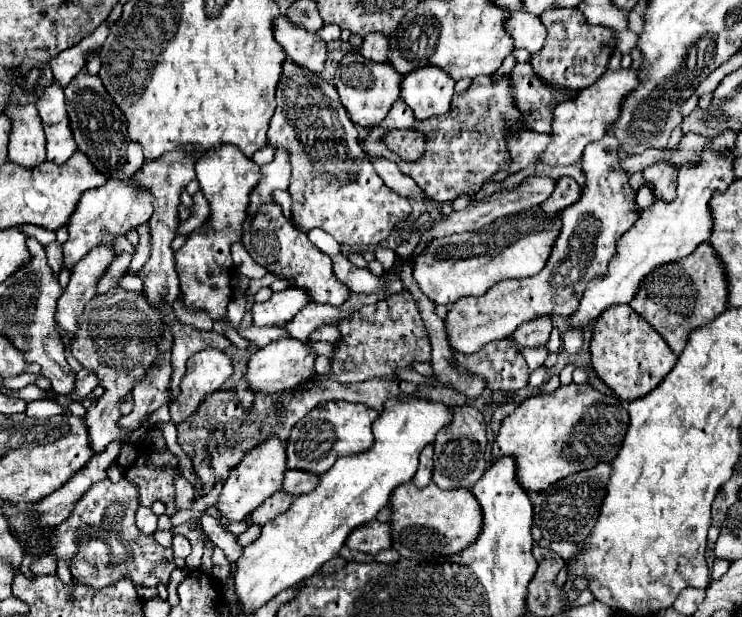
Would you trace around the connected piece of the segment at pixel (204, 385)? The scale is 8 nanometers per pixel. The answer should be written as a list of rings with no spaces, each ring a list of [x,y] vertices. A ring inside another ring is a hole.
[[[207,348],[191,356],[187,360],[187,374],[181,380],[181,396],[169,406],[171,421],[179,423],[189,417],[203,396],[219,390],[231,374],[231,358],[221,350]]]

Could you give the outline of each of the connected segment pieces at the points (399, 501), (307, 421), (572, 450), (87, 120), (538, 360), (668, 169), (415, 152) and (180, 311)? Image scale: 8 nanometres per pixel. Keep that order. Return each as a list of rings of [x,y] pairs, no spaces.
[[[407,482],[395,488],[389,506],[393,508],[393,550],[403,558],[431,560],[463,552],[483,530],[481,506],[467,488],[441,490],[435,482],[429,482],[425,488],[417,488],[413,482]]]
[[[331,400],[325,404],[319,404],[315,410],[311,410],[305,418],[301,418],[289,436],[287,444],[287,468],[299,468],[313,474],[325,474],[333,462],[341,456],[353,456],[361,454],[363,450],[369,450],[375,442],[371,426],[379,418],[379,412],[353,402],[343,400]]]
[[[567,384],[559,386],[551,394],[535,394],[525,398],[519,408],[501,422],[501,430],[493,442],[493,458],[515,456],[517,460],[517,478],[525,490],[545,490],[551,482],[565,478],[567,474],[593,468],[599,462],[611,462],[627,434],[629,412],[625,404],[615,394],[603,394],[591,384]]]
[[[83,68],[65,88],[65,102],[77,148],[83,150],[101,172],[113,174],[117,178],[127,178],[141,168],[145,160],[143,146],[127,138],[125,114],[119,110],[119,106],[115,106],[99,76],[93,76]]]
[[[510,337],[509,340],[512,345],[517,348],[525,358],[530,372],[533,372],[539,366],[543,365],[548,357],[548,350],[546,348],[546,344],[541,345],[536,349],[529,349],[519,346],[513,337]]]
[[[659,160],[657,164],[649,166],[643,170],[643,178],[649,180],[655,190],[655,198],[665,198],[665,200],[671,200],[675,198],[675,178],[679,174],[679,168],[665,162],[665,160]]]
[[[391,130],[379,142],[405,162],[417,162],[419,158],[423,158],[427,148],[427,138],[419,130]]]
[[[181,294],[179,298],[172,304],[175,316],[183,324],[190,326],[195,326],[198,330],[201,331],[211,331],[213,328],[213,321],[209,315],[204,311],[191,312],[185,307],[185,304],[181,302]]]

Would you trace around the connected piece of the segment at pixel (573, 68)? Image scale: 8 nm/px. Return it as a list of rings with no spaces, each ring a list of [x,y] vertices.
[[[545,10],[541,22],[547,26],[547,42],[541,52],[531,56],[531,66],[535,74],[551,84],[559,84],[569,90],[579,90],[591,86],[603,70],[607,70],[609,58],[615,50],[615,32],[605,26],[589,26],[581,10]]]

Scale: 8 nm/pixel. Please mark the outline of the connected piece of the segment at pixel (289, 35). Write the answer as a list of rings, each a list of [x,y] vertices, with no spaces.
[[[285,16],[275,18],[275,40],[283,46],[285,54],[301,68],[307,68],[315,74],[325,70],[327,46],[319,34],[311,34],[291,22]]]

